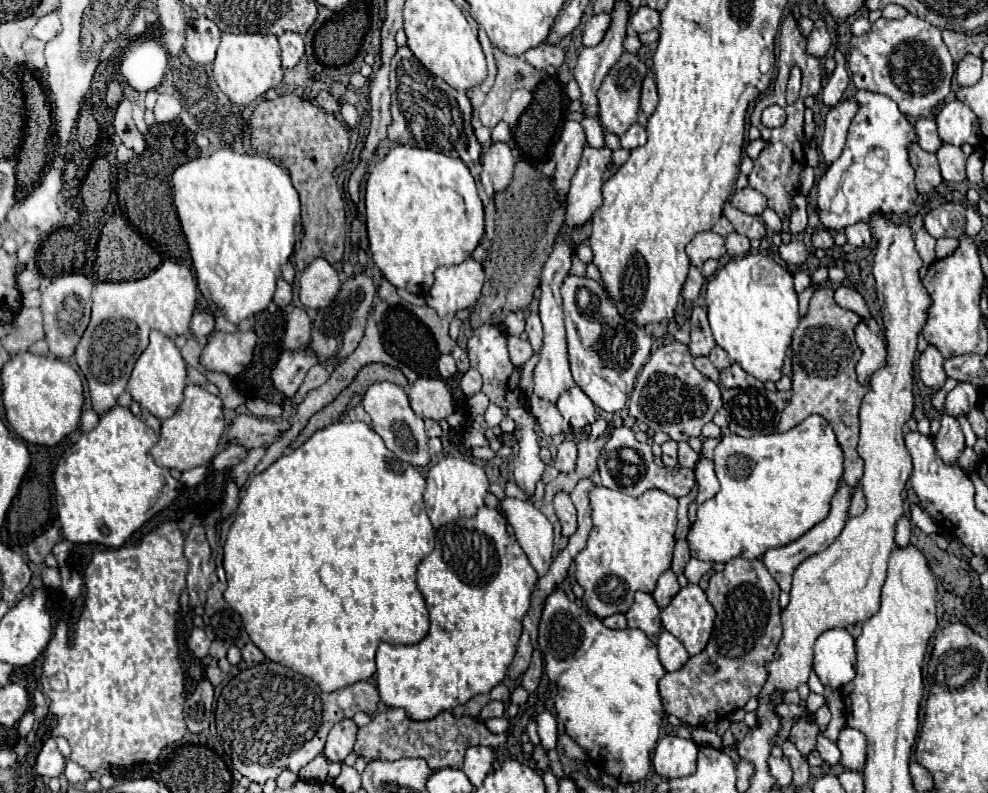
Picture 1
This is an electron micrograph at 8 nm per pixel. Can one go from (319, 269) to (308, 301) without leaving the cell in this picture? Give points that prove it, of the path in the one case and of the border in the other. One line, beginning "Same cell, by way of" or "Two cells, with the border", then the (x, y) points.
Same cell, by way of (308, 284)

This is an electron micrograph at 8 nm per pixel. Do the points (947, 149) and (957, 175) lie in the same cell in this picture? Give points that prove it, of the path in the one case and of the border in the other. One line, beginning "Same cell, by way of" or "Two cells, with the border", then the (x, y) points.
Same cell, by way of (952, 172)

